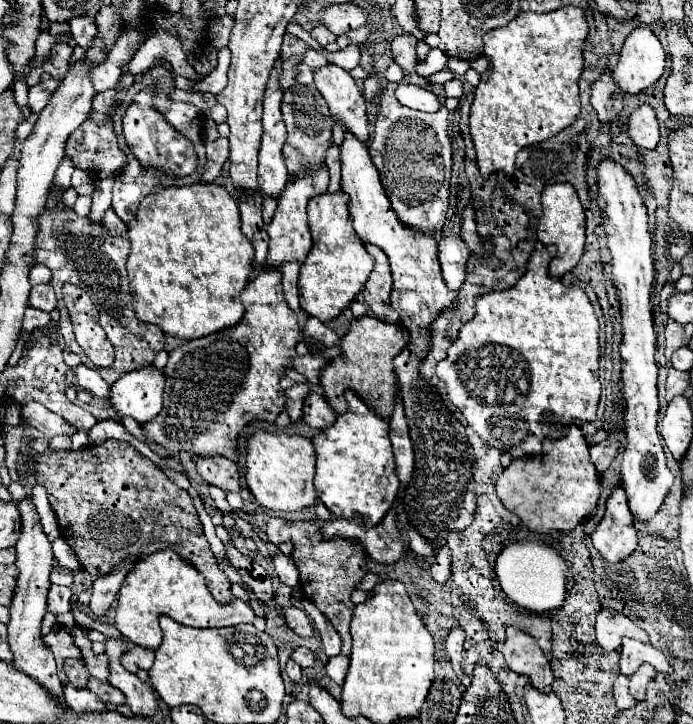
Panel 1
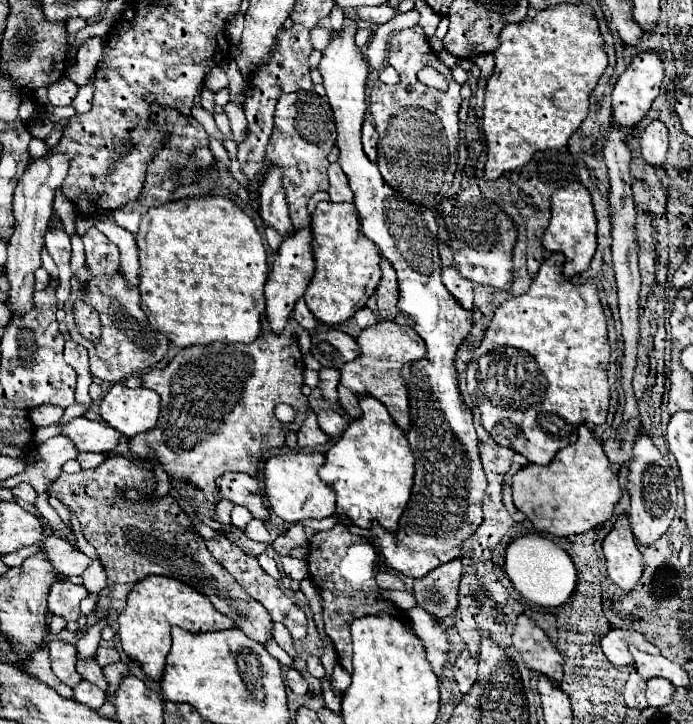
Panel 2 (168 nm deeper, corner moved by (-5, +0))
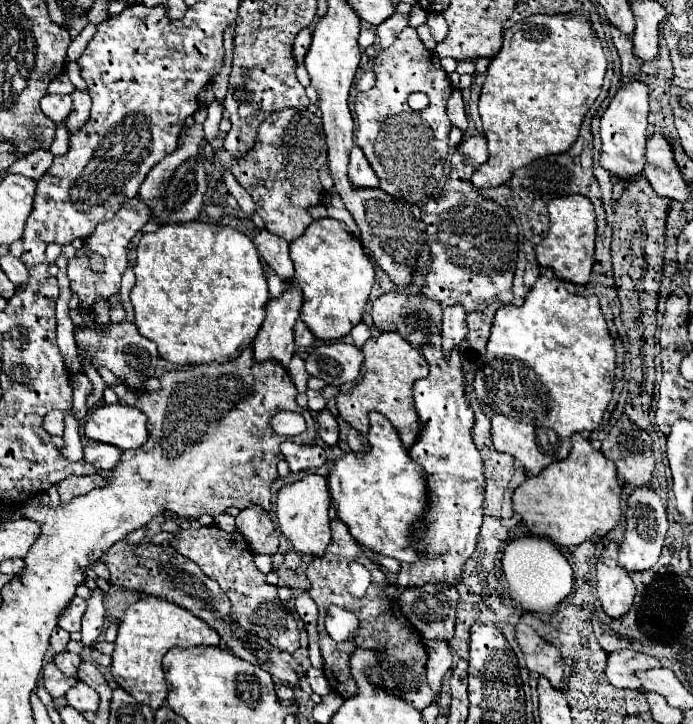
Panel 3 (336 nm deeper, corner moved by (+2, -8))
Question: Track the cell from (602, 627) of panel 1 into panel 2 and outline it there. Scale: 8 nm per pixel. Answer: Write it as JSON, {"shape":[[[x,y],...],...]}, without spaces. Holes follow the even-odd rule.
{"shape":[[[610,630],[608,636],[602,638],[602,650],[614,666],[634,666],[634,658],[628,650],[630,646],[648,654],[660,654],[660,650],[636,630]]]}

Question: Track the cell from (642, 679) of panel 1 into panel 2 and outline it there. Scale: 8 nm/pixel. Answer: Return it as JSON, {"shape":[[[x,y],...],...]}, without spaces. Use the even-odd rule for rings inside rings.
{"shape":[[[652,678],[652,680],[648,680],[646,698],[648,698],[650,706],[662,708],[662,706],[666,706],[666,704],[672,702],[672,696],[674,696],[674,686],[668,680],[664,680],[664,678]]]}

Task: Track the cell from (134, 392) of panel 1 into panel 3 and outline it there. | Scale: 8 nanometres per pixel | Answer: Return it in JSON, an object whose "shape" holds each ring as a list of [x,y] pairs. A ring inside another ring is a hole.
{"shape":[[[103,404],[89,414],[85,422],[85,436],[113,444],[121,450],[139,448],[149,436],[147,416],[139,408],[129,408],[127,404]]]}

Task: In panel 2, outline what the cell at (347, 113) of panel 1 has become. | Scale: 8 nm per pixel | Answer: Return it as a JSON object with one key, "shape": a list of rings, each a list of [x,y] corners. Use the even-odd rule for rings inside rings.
{"shape":[[[364,122],[362,126],[362,146],[364,146],[364,154],[368,156],[368,160],[376,162],[376,142],[378,142],[378,132],[374,130],[374,126],[370,122]]]}

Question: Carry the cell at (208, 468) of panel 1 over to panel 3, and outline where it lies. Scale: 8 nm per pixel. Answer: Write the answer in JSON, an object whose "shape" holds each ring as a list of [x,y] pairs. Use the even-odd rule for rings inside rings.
{"shape":[[[247,506],[237,516],[237,530],[245,536],[249,546],[261,554],[273,554],[279,546],[279,534],[275,534],[275,524],[269,514],[257,506]]]}

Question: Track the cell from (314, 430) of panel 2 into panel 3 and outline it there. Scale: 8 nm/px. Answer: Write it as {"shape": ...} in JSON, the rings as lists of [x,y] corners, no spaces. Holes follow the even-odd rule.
{"shape":[[[281,444],[281,452],[291,472],[309,470],[325,464],[325,450],[319,444]]]}

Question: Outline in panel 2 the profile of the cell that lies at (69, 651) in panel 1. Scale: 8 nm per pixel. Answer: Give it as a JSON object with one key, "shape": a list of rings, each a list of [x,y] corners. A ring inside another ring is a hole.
{"shape":[[[52,640],[48,644],[48,650],[50,650],[50,664],[52,664],[54,674],[64,684],[74,688],[82,680],[82,676],[74,668],[74,664],[76,664],[76,648],[72,644],[62,642],[62,640]]]}

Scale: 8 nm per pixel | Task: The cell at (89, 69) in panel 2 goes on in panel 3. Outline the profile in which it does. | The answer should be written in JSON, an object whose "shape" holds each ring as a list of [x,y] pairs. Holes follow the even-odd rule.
{"shape":[[[75,88],[71,92],[71,100],[73,100],[73,108],[71,108],[71,114],[65,120],[69,132],[83,126],[89,120],[89,110],[91,110],[91,96],[89,96],[87,90],[77,90]]]}

